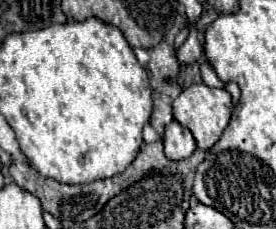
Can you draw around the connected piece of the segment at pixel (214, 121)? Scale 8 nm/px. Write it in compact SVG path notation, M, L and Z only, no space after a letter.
M193 84L189 88L185 88L175 100L173 100L173 116L179 124L183 124L185 128L191 130L197 148L199 150L209 150L221 136L221 132L225 130L225 126L229 124L231 118L231 110L233 110L233 102L231 102L231 94L223 88L209 88L207 84Z

